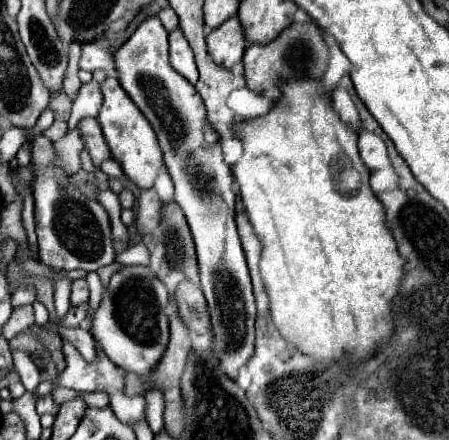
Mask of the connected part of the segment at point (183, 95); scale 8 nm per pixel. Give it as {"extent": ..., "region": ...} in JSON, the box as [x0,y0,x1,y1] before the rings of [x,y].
{"extent":[115,16,255,378],"region":[[[157,16],[147,18],[123,46],[115,54],[115,68],[119,72],[121,88],[131,96],[131,100],[137,104],[137,108],[145,114],[145,118],[151,122],[161,150],[165,158],[165,166],[169,170],[169,176],[175,184],[175,202],[183,210],[197,250],[197,262],[199,262],[199,274],[201,274],[201,290],[207,298],[211,322],[213,322],[213,342],[217,346],[217,356],[221,360],[221,368],[229,378],[237,378],[237,370],[253,356],[253,340],[255,340],[255,296],[251,290],[251,278],[249,268],[245,262],[245,252],[241,248],[241,240],[237,234],[235,224],[235,192],[233,192],[233,172],[231,164],[223,160],[221,154],[221,142],[217,132],[213,130],[211,122],[207,120],[205,104],[201,102],[201,96],[189,84],[181,74],[177,74],[169,64],[169,40],[163,24]]]}

